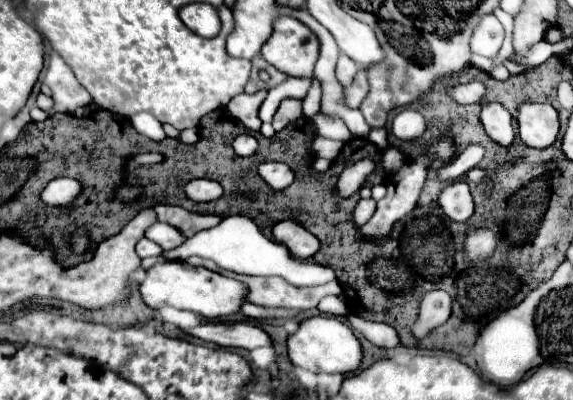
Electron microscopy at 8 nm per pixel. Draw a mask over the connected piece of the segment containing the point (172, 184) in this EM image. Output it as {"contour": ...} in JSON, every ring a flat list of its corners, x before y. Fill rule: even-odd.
{"contour":[[217,109,217,111,209,113,207,117,203,117,201,127,199,127,201,139,199,139,195,145,185,145,185,143,181,143,181,141,177,141,177,139,169,139,169,137,167,137,165,141,157,143,155,151,161,151,161,153,165,155,165,161,163,161,163,163,157,163,157,165,147,165,147,167,139,167,139,169,137,169,137,177,135,177,135,179,137,179,137,183,141,183,141,185,145,187,145,193,137,199,137,205,139,205,141,209,145,209,145,207,155,207,157,203,163,203,163,205,181,205,181,207,185,207,185,209,189,209,189,211,209,213,209,215,221,215,221,217,235,215,235,213,243,213,243,215,251,217,251,219,259,225,259,229,261,229,263,233,267,233,267,229,271,229,271,225,275,225,275,223,279,223,279,221,283,221,283,219,295,219,295,221,299,221,307,231,311,231,311,233,321,241,319,253,313,255,309,261,311,261,311,263,319,263,319,265,329,265,329,267,337,273,337,279,341,281,341,287,343,287,343,293,345,293,345,299,347,299,347,307,351,309,351,313,355,313,355,315,359,315,359,317,365,317,365,319,371,319,371,321,383,321,383,323,393,325,393,327,397,329,399,337,401,337,401,343,407,345,407,347,433,349,433,343,431,343,433,339,415,339,415,337,411,335,411,323,413,323,415,317,417,317,417,303,409,303,409,307,393,307,391,303,385,301,385,293,381,293,379,287,375,287,375,285,369,283,369,279,367,279,367,267,365,267,365,265,367,265,371,259,377,259,377,257,379,257,379,255,377,255,377,243,381,243,381,239,379,239,379,241,373,241,373,239,367,239,367,237,363,239,363,235,359,233,359,229,357,229,357,225,353,223,353,217,351,217,357,199,353,199,353,197,343,199,343,197,339,197,339,193,337,193,339,171,337,171,337,173,329,173,329,171,327,171,327,173,315,173,315,171,311,169,311,165,309,165,309,161,307,161,307,155,311,155,311,151,309,151,305,145,299,147,299,131,305,131,305,127,297,127,297,125,305,125,305,123,309,123,309,121,307,121,307,119,293,121,293,123,289,123,283,131,279,131,279,133,275,133,271,139,267,139,267,137,263,137,259,131,247,129,239,119,231,117,227,111],[239,133,249,133,249,135,253,135,253,137,259,141,259,149,257,149,255,155,251,155,251,157,239,157,239,155,233,151,233,139,235,139],[259,161,283,161,283,163,287,163,287,165,293,169,293,173,295,173,295,181,293,181,287,189,283,189,283,191,273,191,273,189,259,177,259,173,257,173],[195,177,207,177,207,179,219,181,219,183,223,185,225,193,223,193,217,201,211,201,211,203,195,203,195,201,187,199,187,197,185,197,185,185,187,185,191,179,195,179]]}

